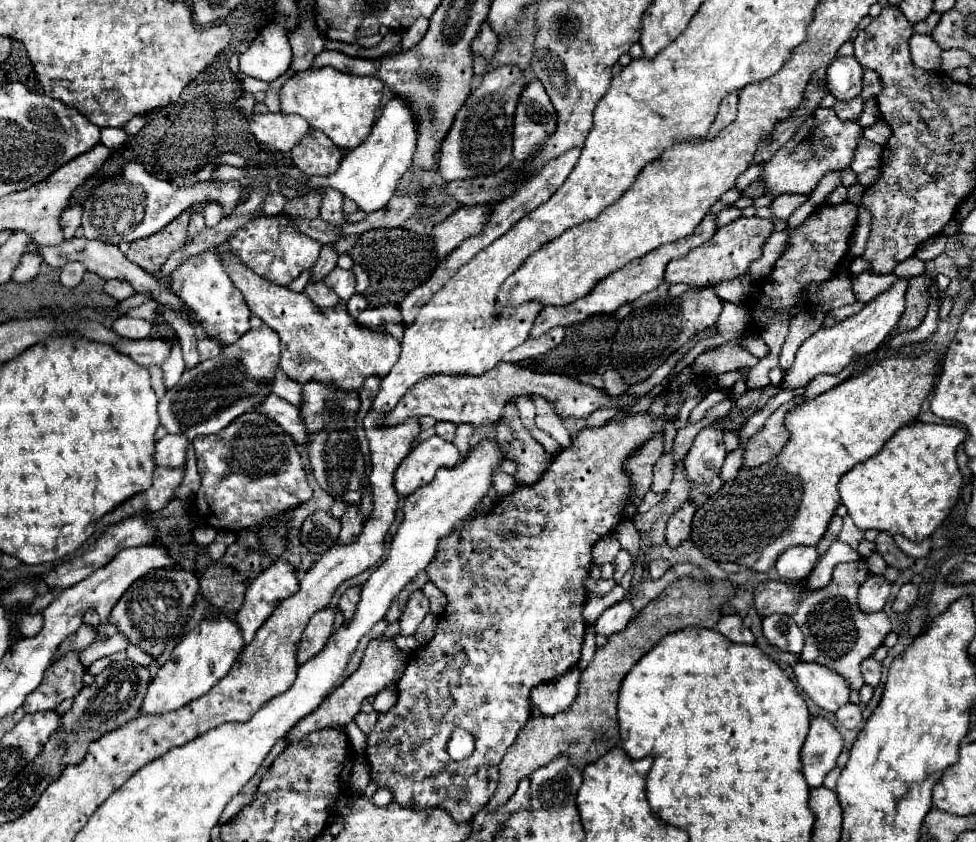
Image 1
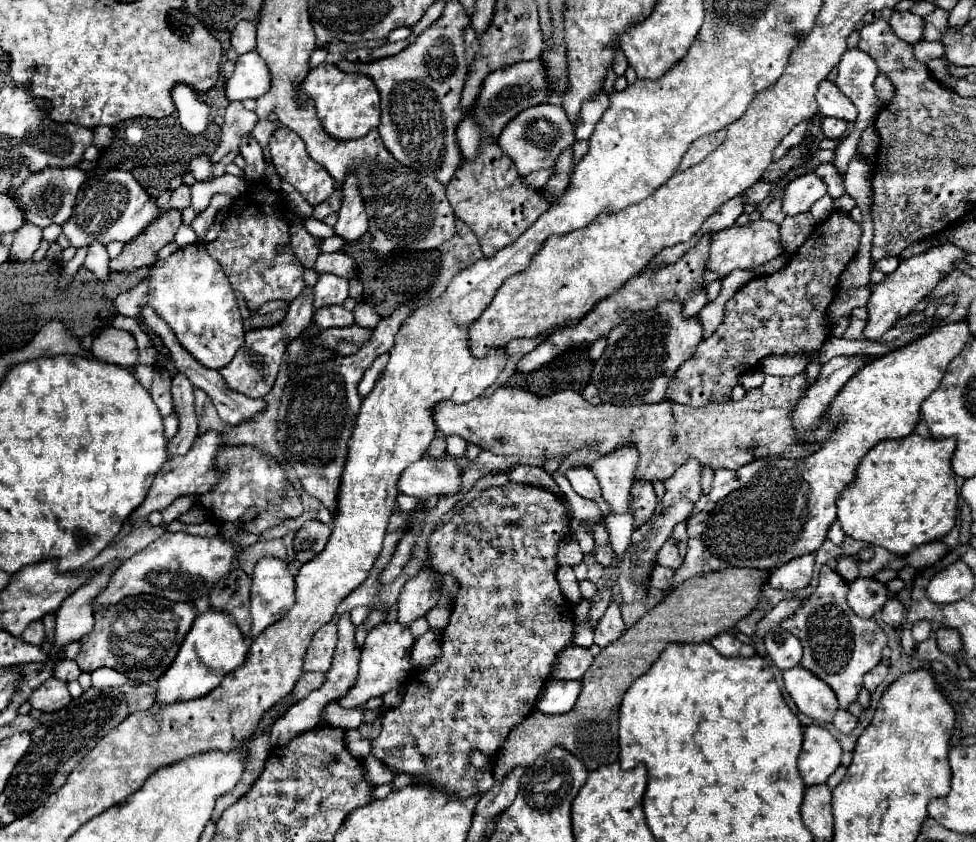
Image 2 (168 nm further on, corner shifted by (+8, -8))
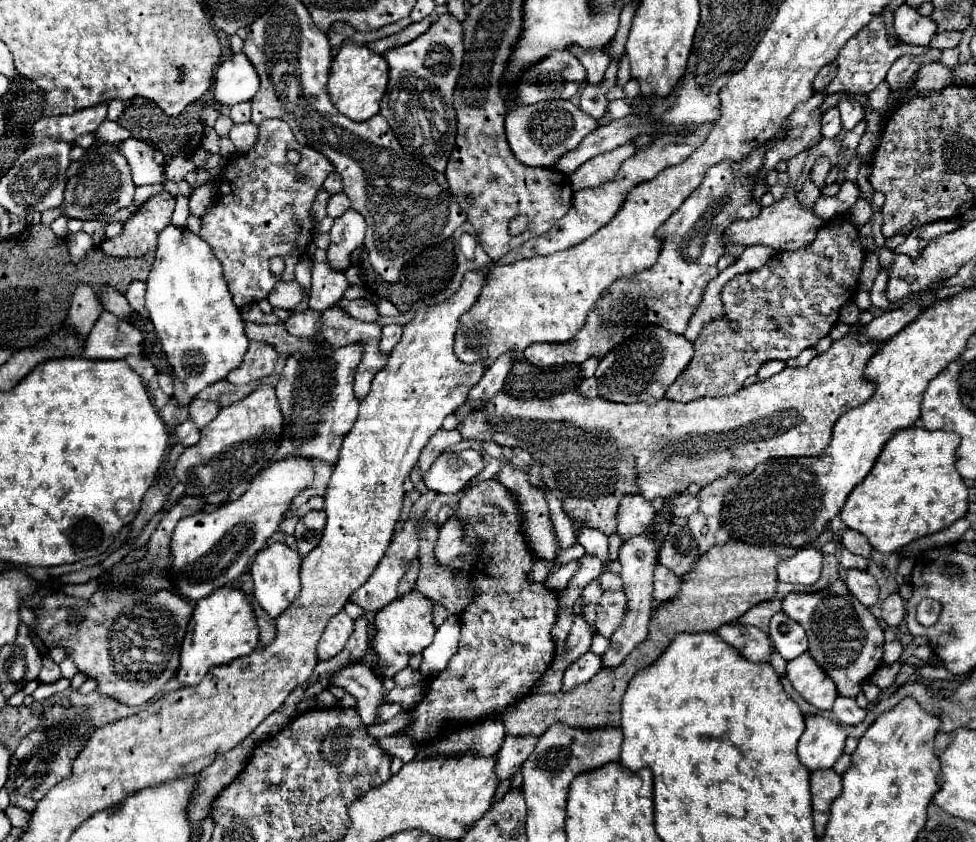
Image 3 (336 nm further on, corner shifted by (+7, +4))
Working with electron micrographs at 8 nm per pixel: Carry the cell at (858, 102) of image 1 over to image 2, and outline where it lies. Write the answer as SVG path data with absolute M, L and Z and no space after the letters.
M823 118L821 128L823 128L825 138L829 138L829 140L839 140L839 138L843 138L843 134L845 134L845 130L847 130L847 122L841 122L841 120L837 120L837 118Z

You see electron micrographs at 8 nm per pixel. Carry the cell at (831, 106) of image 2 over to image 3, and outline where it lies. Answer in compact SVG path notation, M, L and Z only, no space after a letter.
M844 96L840 102L838 102L838 112L842 116L842 126L844 128L854 128L862 118L864 118L864 110L862 106L854 100L854 98L848 98Z

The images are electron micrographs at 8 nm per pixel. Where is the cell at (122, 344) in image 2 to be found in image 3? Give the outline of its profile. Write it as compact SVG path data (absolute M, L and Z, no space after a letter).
M104 310L90 330L82 354L86 358L120 360L128 354L140 354L142 342L144 336L138 328L134 328L128 320L120 320Z

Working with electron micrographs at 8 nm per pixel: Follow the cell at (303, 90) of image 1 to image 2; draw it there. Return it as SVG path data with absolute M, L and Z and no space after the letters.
M323 62L309 72L301 84L301 92L313 98L323 128L337 140L363 138L369 130L379 126L379 92L375 82L365 74L343 72L337 64Z

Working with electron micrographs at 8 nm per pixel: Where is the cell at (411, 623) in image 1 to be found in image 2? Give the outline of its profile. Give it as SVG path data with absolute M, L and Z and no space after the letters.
M433 568L419 570L417 576L407 580L399 594L399 624L411 624L425 616L439 602L439 578Z

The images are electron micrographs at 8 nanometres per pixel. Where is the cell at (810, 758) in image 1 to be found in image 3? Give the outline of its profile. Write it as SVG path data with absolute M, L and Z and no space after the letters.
M814 714L806 718L806 730L798 742L798 756L810 772L826 770L842 756L844 742L846 730L838 722Z

